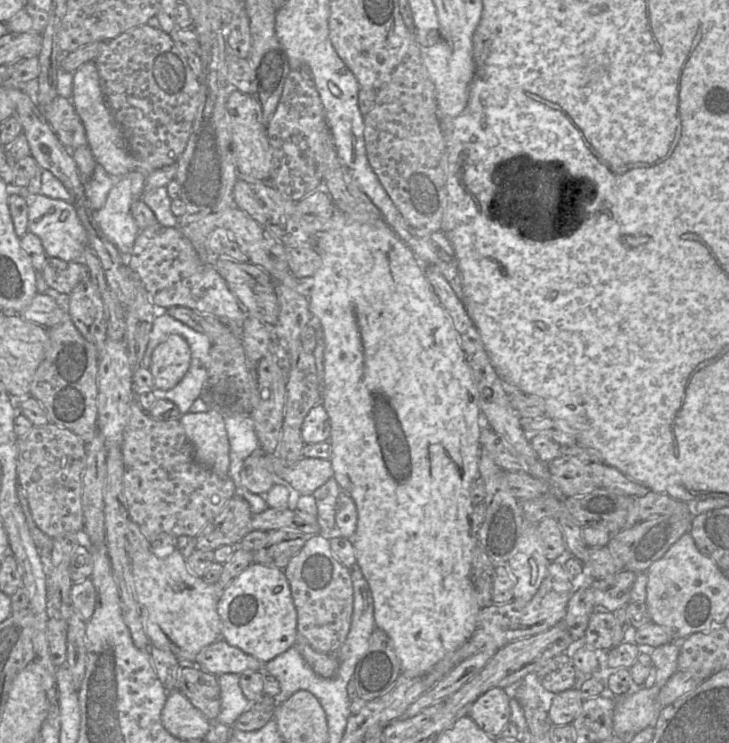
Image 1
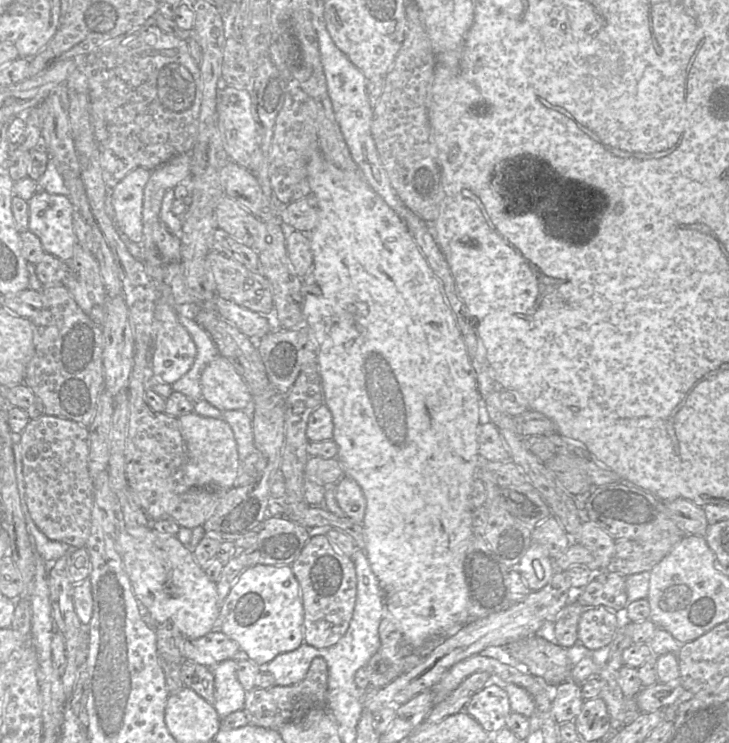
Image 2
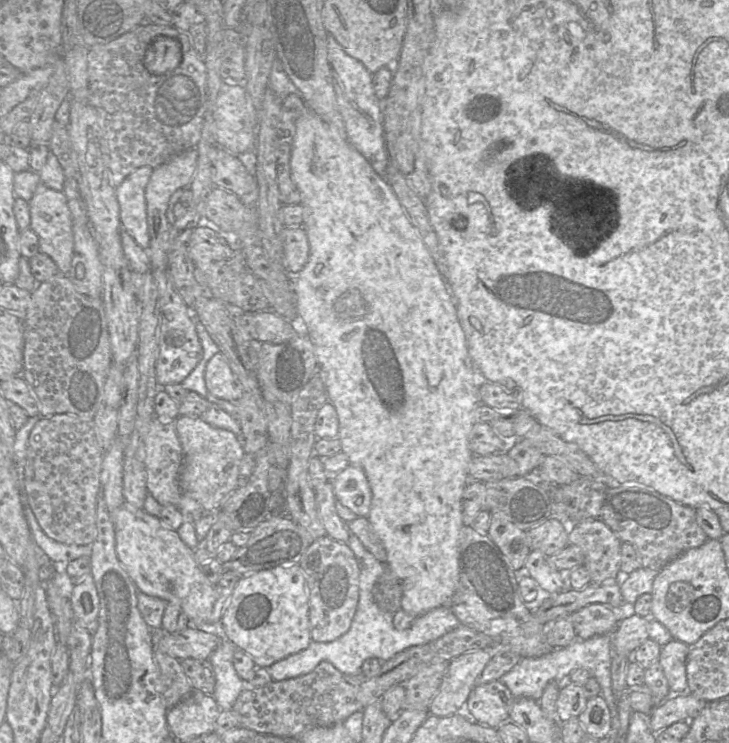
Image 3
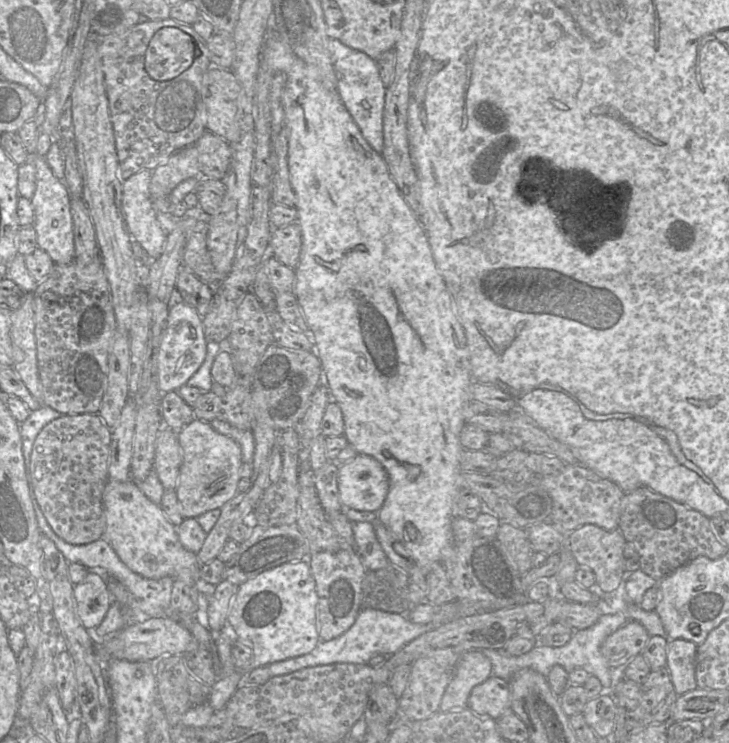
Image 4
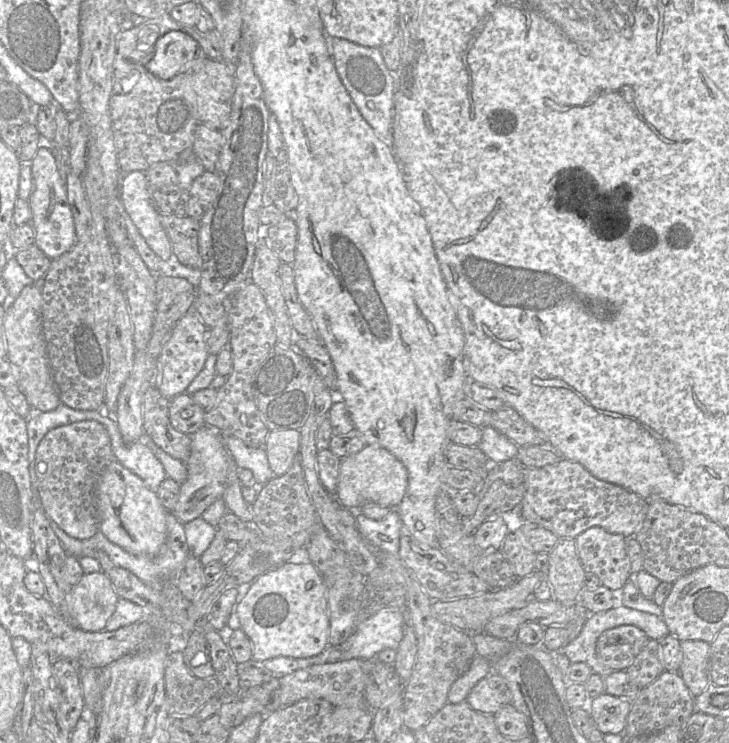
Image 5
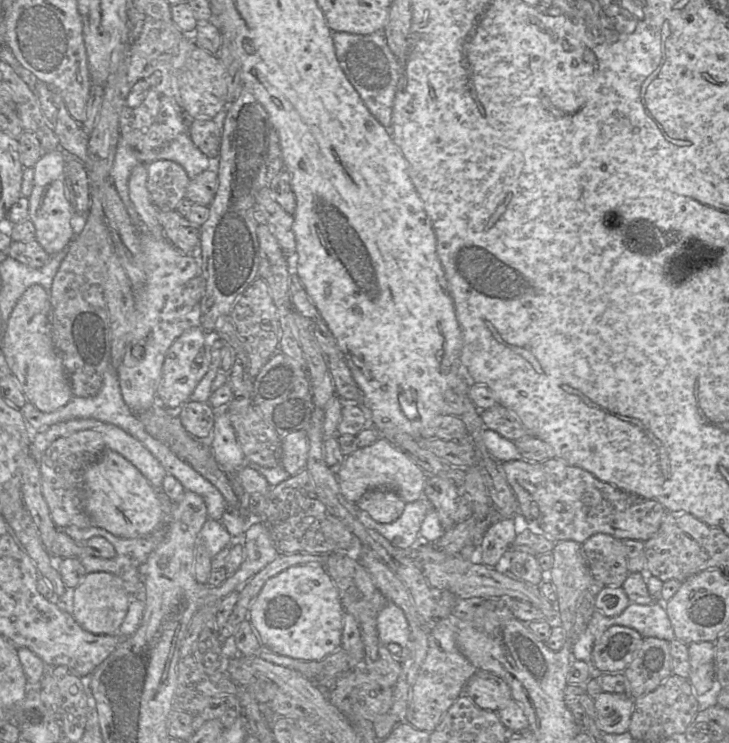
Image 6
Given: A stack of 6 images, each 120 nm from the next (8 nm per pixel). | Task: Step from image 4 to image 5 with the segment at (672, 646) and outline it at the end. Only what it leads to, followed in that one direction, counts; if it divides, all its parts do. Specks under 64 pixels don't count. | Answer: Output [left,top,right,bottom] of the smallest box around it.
[678,641,710,697]

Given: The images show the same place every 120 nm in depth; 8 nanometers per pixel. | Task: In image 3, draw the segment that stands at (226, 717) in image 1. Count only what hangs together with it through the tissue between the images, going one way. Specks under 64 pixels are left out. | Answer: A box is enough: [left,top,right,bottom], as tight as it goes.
[209,639,248,710]

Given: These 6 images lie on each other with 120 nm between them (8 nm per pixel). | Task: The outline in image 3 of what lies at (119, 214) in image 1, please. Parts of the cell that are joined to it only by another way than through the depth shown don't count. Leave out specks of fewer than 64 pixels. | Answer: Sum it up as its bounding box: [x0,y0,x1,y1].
[115,166,152,250]

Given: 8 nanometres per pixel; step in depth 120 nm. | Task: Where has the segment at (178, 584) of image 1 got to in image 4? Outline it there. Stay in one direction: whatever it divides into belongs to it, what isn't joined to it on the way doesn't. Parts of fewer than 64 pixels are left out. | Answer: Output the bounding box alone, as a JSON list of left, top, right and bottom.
[103,480,203,592]

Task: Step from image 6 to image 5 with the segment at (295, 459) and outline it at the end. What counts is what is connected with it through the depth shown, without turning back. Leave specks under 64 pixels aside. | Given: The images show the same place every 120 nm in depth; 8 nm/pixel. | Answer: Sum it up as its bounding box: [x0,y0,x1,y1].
[266,430,300,477]

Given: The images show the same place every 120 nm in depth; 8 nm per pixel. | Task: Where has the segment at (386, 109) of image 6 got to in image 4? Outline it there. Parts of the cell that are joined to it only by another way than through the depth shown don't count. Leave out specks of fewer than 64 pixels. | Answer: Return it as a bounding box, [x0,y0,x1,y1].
[329,38,386,154]

